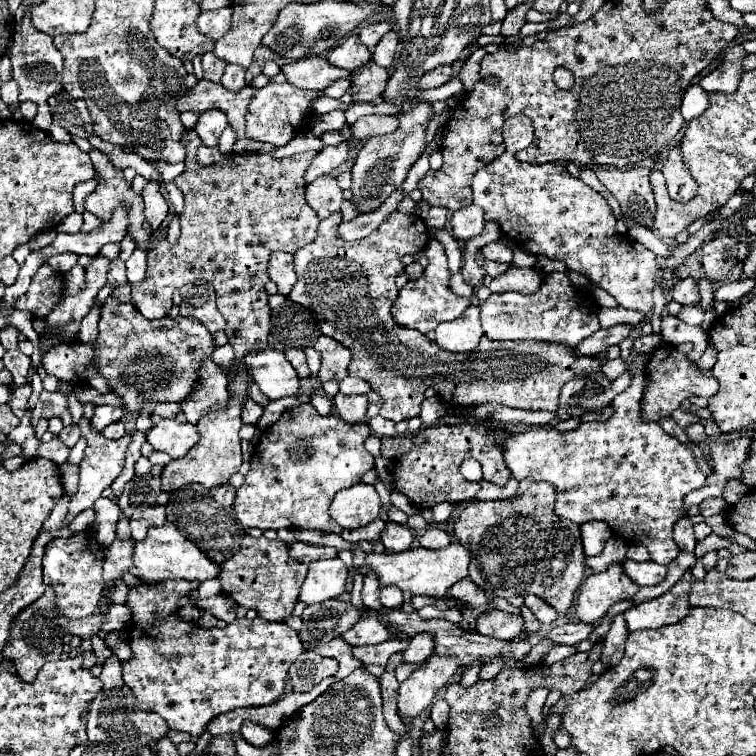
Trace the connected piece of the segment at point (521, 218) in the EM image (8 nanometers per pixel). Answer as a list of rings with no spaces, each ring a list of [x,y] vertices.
[[[504,153],[502,157],[494,159],[492,163],[476,171],[472,191],[474,191],[474,205],[480,205],[484,209],[484,219],[498,221],[502,231],[518,247],[532,251],[534,255],[546,255],[548,259],[564,261],[572,271],[586,275],[594,285],[606,289],[626,309],[634,309],[646,315],[652,313],[654,309],[652,289],[656,285],[656,273],[660,269],[656,263],[656,255],[636,241],[632,241],[628,249],[628,245],[614,229],[616,225],[614,211],[608,205],[606,197],[596,193],[582,179],[570,177],[564,165],[560,163],[530,165],[530,163],[516,161],[512,155]]]

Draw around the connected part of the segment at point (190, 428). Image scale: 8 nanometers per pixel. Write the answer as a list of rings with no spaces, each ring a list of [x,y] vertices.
[[[164,419],[148,431],[146,439],[156,451],[164,451],[172,459],[180,459],[198,443],[198,431],[192,423]]]

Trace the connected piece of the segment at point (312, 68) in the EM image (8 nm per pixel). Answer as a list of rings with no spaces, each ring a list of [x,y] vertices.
[[[322,55],[306,57],[306,59],[300,59],[294,63],[286,63],[282,67],[282,73],[286,75],[286,79],[292,85],[302,87],[302,89],[312,89],[312,91],[322,91],[338,79],[350,79],[352,77],[352,71],[334,67]]]

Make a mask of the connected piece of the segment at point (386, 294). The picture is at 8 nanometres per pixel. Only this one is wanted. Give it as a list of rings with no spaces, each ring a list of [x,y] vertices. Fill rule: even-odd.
[[[336,211],[328,219],[320,221],[318,235],[312,243],[298,249],[294,253],[294,265],[298,281],[288,293],[288,299],[310,309],[320,325],[320,331],[342,345],[346,345],[352,351],[352,361],[348,365],[348,373],[352,377],[366,379],[382,397],[380,415],[392,421],[402,421],[416,417],[420,413],[420,403],[424,401],[424,391],[428,387],[434,387],[438,395],[448,403],[448,407],[464,409],[474,405],[486,405],[486,403],[502,403],[506,407],[516,409],[544,409],[544,411],[556,411],[556,401],[560,395],[560,389],[570,379],[584,377],[592,379],[598,391],[606,391],[612,387],[612,379],[608,379],[602,373],[602,361],[598,357],[582,357],[576,355],[572,349],[558,345],[558,343],[532,343],[532,341],[492,341],[486,335],[480,339],[480,345],[474,351],[468,353],[448,353],[440,351],[434,341],[430,341],[426,335],[422,335],[416,329],[406,329],[394,323],[392,319],[392,303],[398,295],[398,289],[394,285],[394,279],[400,271],[404,271],[402,257],[412,255],[418,251],[424,251],[428,245],[428,227],[420,217],[412,213],[394,211],[376,231],[372,231],[366,239],[360,241],[344,241],[338,237],[338,225],[342,223],[342,213]]]

